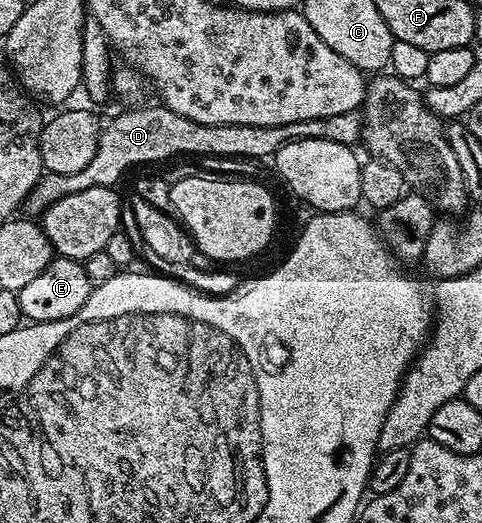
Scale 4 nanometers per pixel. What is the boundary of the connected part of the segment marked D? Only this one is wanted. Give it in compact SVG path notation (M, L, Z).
M155 107L132 108L129 112L118 113L109 124L105 123L100 130L98 150L94 150L94 158L90 158L89 164L83 170L78 170L78 174L44 172L25 197L23 211L42 214L50 205L58 202L58 198L66 198L66 194L119 185L127 168L135 164L156 164L179 152L184 156L241 156L244 160L264 160L267 156L268 159L275 157L282 146L295 140L322 138L328 142L356 146L364 135L364 118L359 111L334 114L330 118L310 118L306 122L292 122L286 126L230 126L194 122L190 118L182 118L182 114L174 114L174 110L169 108Z

